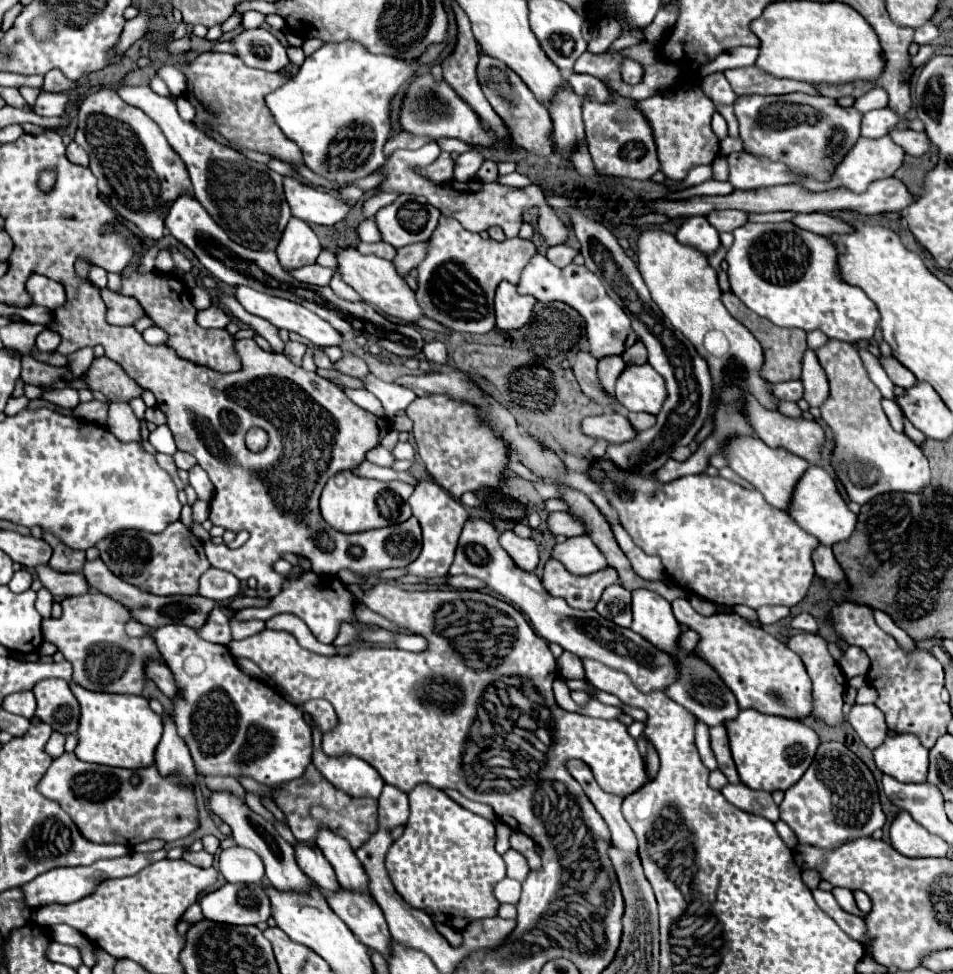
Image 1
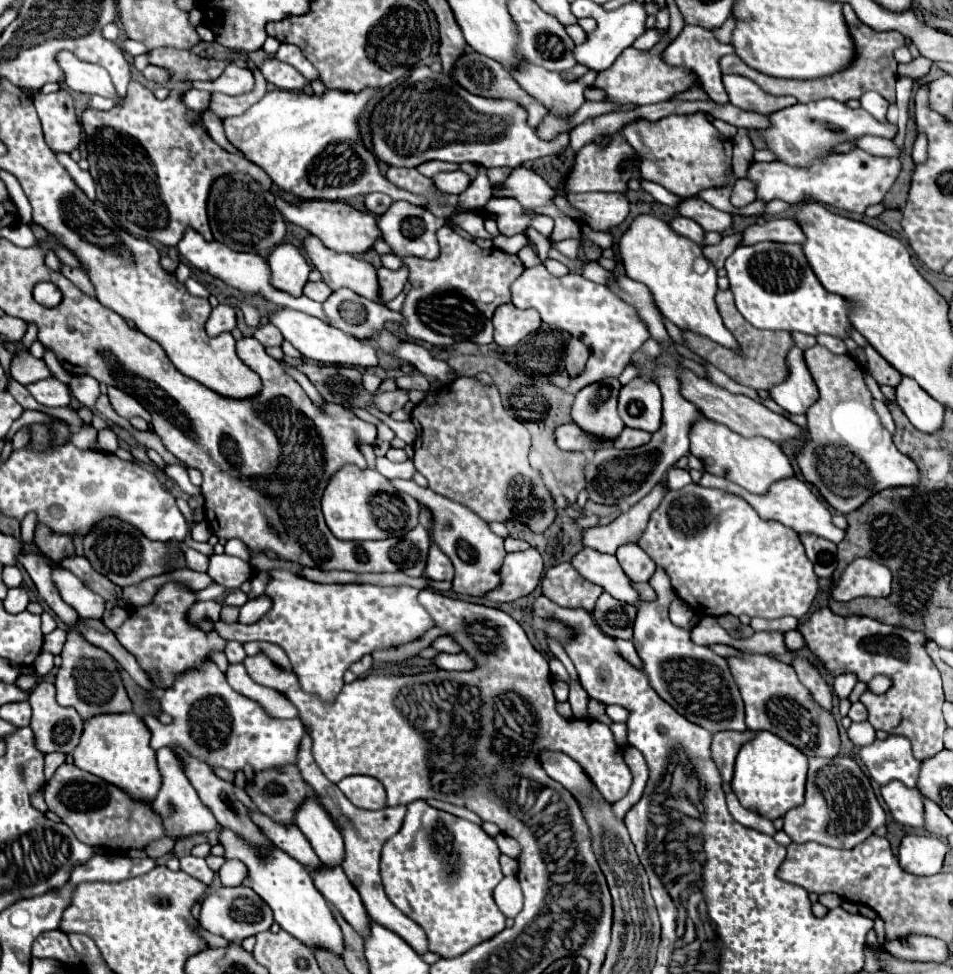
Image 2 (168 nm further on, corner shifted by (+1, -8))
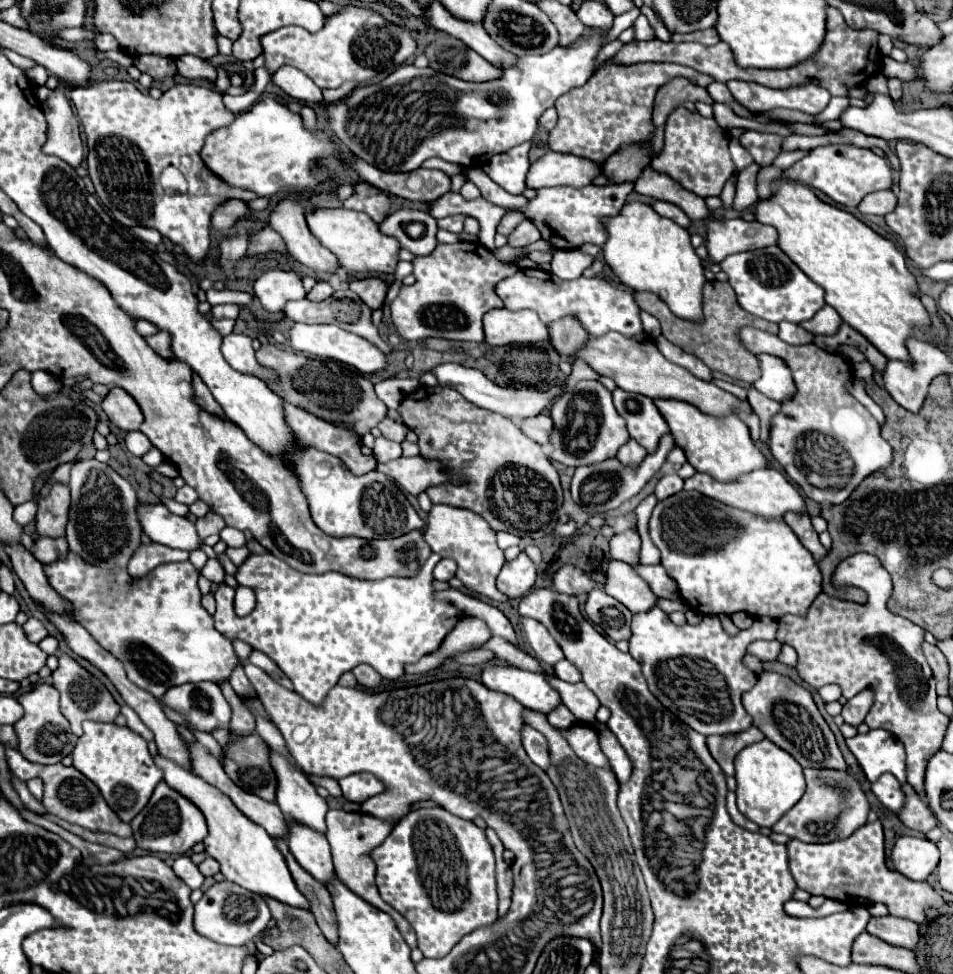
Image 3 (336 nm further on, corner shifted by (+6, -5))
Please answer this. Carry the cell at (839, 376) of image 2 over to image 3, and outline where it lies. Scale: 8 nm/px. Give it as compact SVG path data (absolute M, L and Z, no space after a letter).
M742 327L738 331L740 343L754 355L760 353L768 353L774 357L780 357L792 371L794 377L794 385L796 385L796 393L794 397L782 401L780 411L772 417L770 421L770 451L772 457L784 467L788 467L788 477L800 485L800 489L804 491L806 497L814 499L816 503L826 503L826 505L838 505L844 503L848 499L848 495L856 489L856 485L860 485L860 481L864 481L864 477L868 477L868 473L874 473L876 469L882 469L884 465L888 465L888 461L892 459L892 447L882 439L880 435L880 425L878 421L868 413L866 407L862 407L846 389L846 381L852 377L850 371L850 363L844 361L840 355L830 355L826 351L822 351L820 347L816 347L814 343L808 345L788 345L784 341L778 339L778 335L770 335L766 331L754 329L754 327Z

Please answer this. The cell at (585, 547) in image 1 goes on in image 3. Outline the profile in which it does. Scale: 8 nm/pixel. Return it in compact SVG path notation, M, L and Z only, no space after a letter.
M610 561L608 581L602 589L626 605L632 613L650 611L658 603L658 597L652 593L648 583L622 561Z

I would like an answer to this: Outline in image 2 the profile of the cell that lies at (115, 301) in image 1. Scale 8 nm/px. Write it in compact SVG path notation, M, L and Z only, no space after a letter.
M63 266L63 268L61 268L61 274L65 274L69 280L73 280L85 294L89 294L89 296L95 298L95 288L93 288L91 278L89 278L87 272L83 272L83 270L75 270L75 268L69 268L69 266Z

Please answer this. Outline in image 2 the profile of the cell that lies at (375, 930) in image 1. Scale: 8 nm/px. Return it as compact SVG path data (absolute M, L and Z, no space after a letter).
M323 868L321 872L311 872L317 890L325 896L325 900L335 906L341 916L355 928L355 932L365 938L371 932L371 920L363 906L361 896L353 888L351 880L345 876L343 868Z

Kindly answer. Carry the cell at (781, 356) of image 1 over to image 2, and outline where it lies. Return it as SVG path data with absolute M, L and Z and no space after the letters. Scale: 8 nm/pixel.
M729 290L725 292L717 292L715 296L717 308L721 310L723 322L725 326L731 330L731 334L737 338L737 342L741 344L741 352L735 354L719 344L715 344L713 340L705 340L703 336L691 334L691 332L683 332L687 346L701 356L703 360L711 362L715 368L719 368L721 372L725 372L727 376L731 376L735 382L743 384L743 386L751 386L755 390L771 390L773 386L785 382L785 376L789 376L789 366L787 366L787 352L795 346L793 336L789 332L765 332L765 330L757 330L753 328L735 308L733 304L733 294Z

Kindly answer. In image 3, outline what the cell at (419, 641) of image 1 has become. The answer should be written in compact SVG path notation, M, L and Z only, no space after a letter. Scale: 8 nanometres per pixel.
M486 667L482 671L480 681L498 693L506 693L514 697L518 703L532 711L540 711L548 715L556 707L562 705L560 693L548 683L548 679L540 673L530 673L516 667Z

